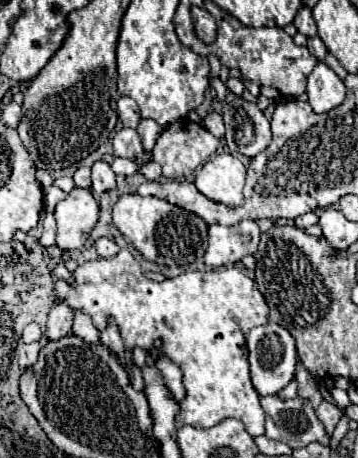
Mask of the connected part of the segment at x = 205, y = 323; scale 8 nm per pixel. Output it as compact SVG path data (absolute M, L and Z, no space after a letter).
M121 250L119 254L115 254L115 256L109 258L109 260L85 262L79 265L73 274L75 274L75 280L77 280L77 282L75 282L75 288L69 288L67 282L57 280L57 284L55 284L55 298L57 298L57 302L67 302L73 310L85 310L85 312L93 318L93 324L97 326L97 330L105 328L105 324L111 322L111 320L117 322L117 324L119 324L119 330L121 330L121 336L123 336L123 340L125 340L125 346L127 346L129 350L133 350L135 346L141 346L141 348L145 348L145 350L149 352L149 350L153 348L153 340L155 340L155 338L161 338L161 340L165 342L165 346L163 346L161 352L165 352L165 356L169 356L173 362L177 362L177 364L183 368L183 376L185 376L187 396L183 398L183 402L181 402L181 412L179 412L185 424L189 424L189 426L193 426L193 428L211 428L211 426L215 426L215 424L219 424L219 422L223 422L223 420L227 420L227 418L235 418L235 420L241 420L241 422L245 424L247 432L249 432L253 438L265 434L265 414L263 414L263 410L261 410L261 406L259 406L259 394L257 394L257 390L253 388L251 376L249 376L249 362L247 362L247 352L245 352L245 336L249 334L249 330L251 330L253 326L259 326L259 324L267 324L267 322L269 322L269 306L267 306L263 294L255 288L255 282L253 282L243 270L239 270L237 266L227 266L227 268L219 268L219 270L211 270L211 272L183 272L183 274L179 274L177 278L167 278L167 280L163 280L163 282L151 282L151 280L147 280L147 278L143 276L143 272L141 272L137 260L131 256L131 252L129 252L129 250Z

